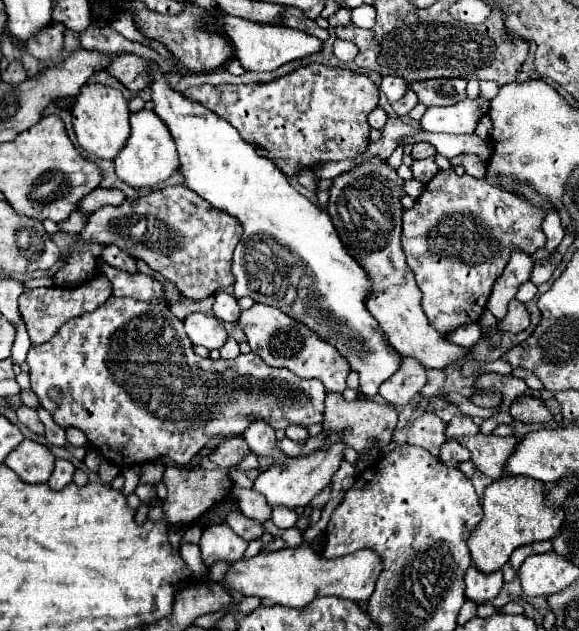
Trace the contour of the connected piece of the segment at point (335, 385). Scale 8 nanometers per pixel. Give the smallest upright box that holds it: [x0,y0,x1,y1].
[238,303,350,393]

